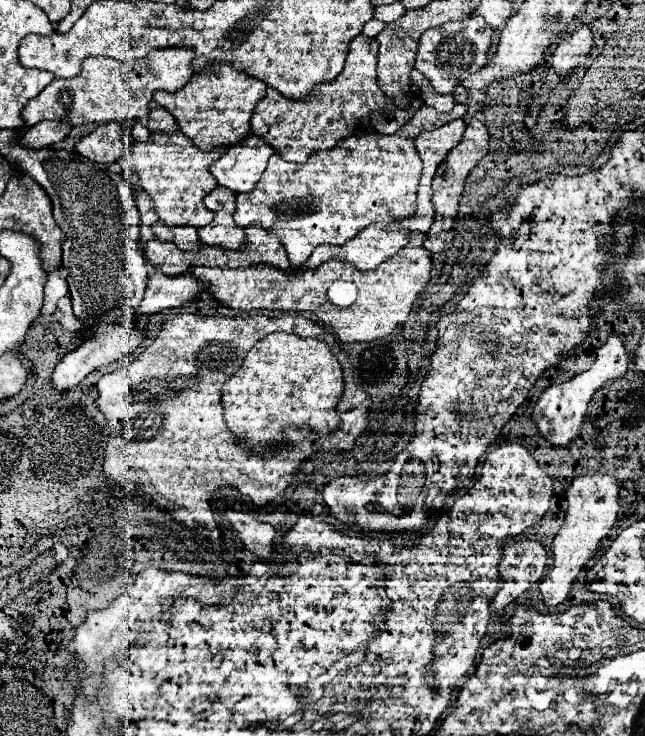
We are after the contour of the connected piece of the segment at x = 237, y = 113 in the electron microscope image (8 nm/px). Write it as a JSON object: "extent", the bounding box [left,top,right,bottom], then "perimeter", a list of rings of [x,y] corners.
{"extent":[154,65,266,151],"perimeter":[[[212,65],[212,73],[202,73],[196,81],[192,79],[184,89],[176,93],[156,91],[154,101],[166,107],[178,121],[182,133],[192,139],[192,143],[204,151],[218,145],[232,145],[244,137],[244,129],[250,127],[252,109],[264,97],[266,83],[262,79],[242,75],[228,65]]]}

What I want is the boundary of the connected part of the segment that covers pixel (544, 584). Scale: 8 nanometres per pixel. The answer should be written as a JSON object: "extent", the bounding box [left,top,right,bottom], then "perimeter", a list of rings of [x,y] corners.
{"extent":[540,469,620,607],"perimeter":[[[600,469],[592,477],[576,475],[570,487],[566,489],[566,501],[568,501],[568,511],[564,515],[564,525],[560,527],[552,543],[552,565],[548,567],[546,577],[540,581],[540,593],[548,607],[556,607],[566,599],[572,587],[572,581],[578,577],[582,567],[594,555],[600,541],[608,537],[612,525],[616,523],[618,511],[620,511],[618,481]]]}

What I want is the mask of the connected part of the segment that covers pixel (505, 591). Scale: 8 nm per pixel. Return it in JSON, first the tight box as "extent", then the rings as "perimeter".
{"extent":[492,579,528,616],"perimeter":[[[506,579],[504,587],[502,587],[496,594],[494,601],[492,601],[493,610],[502,616],[505,613],[505,607],[515,601],[522,593],[528,590],[528,585],[522,585],[520,581]]]}

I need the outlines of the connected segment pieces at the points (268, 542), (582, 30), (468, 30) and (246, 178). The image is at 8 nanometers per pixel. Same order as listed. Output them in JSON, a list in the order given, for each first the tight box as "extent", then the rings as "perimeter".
[{"extent":[226,507,276,561],"perimeter":[[[230,507],[226,509],[226,517],[228,517],[230,525],[234,527],[234,531],[240,535],[240,539],[248,551],[256,553],[260,559],[266,559],[266,561],[274,559],[272,551],[274,551],[276,529],[272,525],[258,523],[250,513],[234,511]]]},{"extent":[552,27,594,75],"perimeter":[[[578,27],[574,29],[570,35],[562,37],[560,43],[556,45],[554,53],[552,53],[552,65],[556,69],[558,75],[568,75],[574,67],[582,65],[586,55],[590,53],[594,41],[592,41],[592,33],[588,27]]]},{"extent":[414,17,492,93],"perimeter":[[[468,17],[444,23],[442,27],[429,29],[423,33],[414,67],[430,79],[430,83],[438,93],[452,93],[460,81],[464,81],[468,75],[476,73],[480,67],[486,65],[490,39],[492,39],[492,29],[480,17]]]},{"extent":[212,135,274,193],"perimeter":[[[250,135],[244,143],[232,145],[226,155],[212,165],[212,175],[216,177],[218,185],[234,193],[252,191],[264,173],[270,155],[274,155],[272,147],[268,147],[262,137]]]}]

